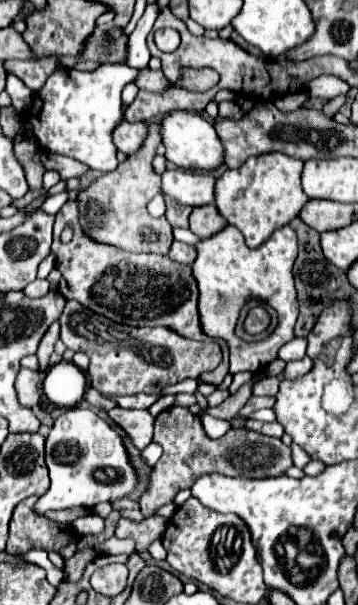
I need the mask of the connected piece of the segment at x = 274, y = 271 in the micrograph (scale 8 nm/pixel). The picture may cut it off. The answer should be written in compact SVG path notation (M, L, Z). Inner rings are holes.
M228 225L218 235L212 235L208 239L202 239L196 245L198 257L196 263L192 263L194 277L198 281L200 299L198 299L198 311L202 315L202 329L210 337L222 337L230 343L230 373L238 371L252 371L264 367L264 363L270 363L276 359L278 349L294 339L294 323L298 319L298 299L294 289L294 259L298 255L298 239L290 225L278 229L272 233L272 237L262 243L256 249L246 247L242 233ZM248 299L262 299L270 307L278 311L278 327L276 331L264 339L246 343L238 337L234 337L234 325L238 319L238 311Z

